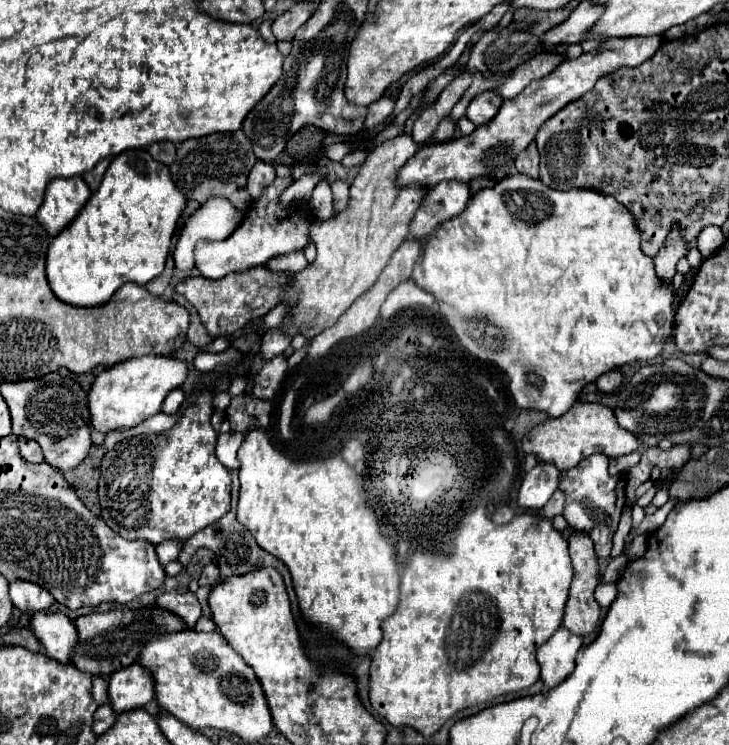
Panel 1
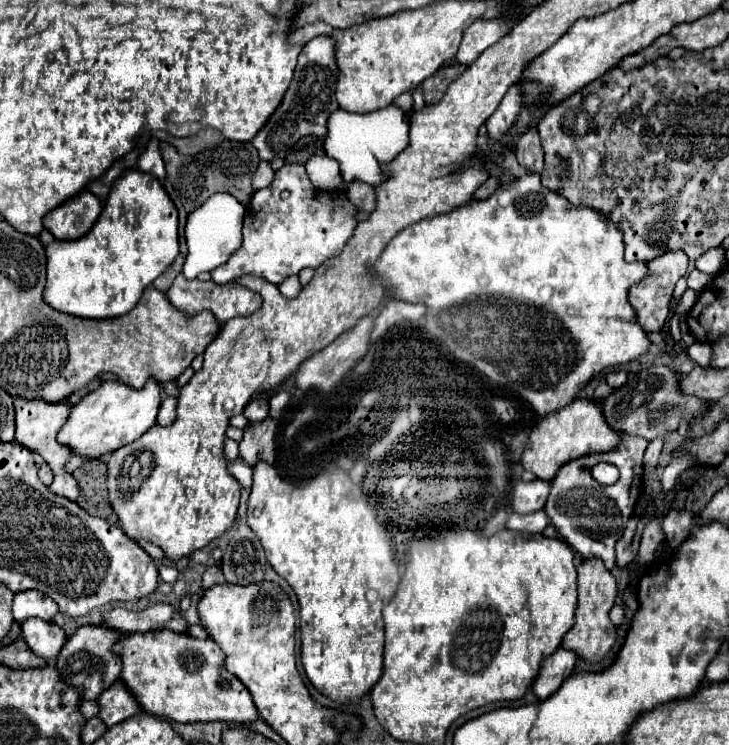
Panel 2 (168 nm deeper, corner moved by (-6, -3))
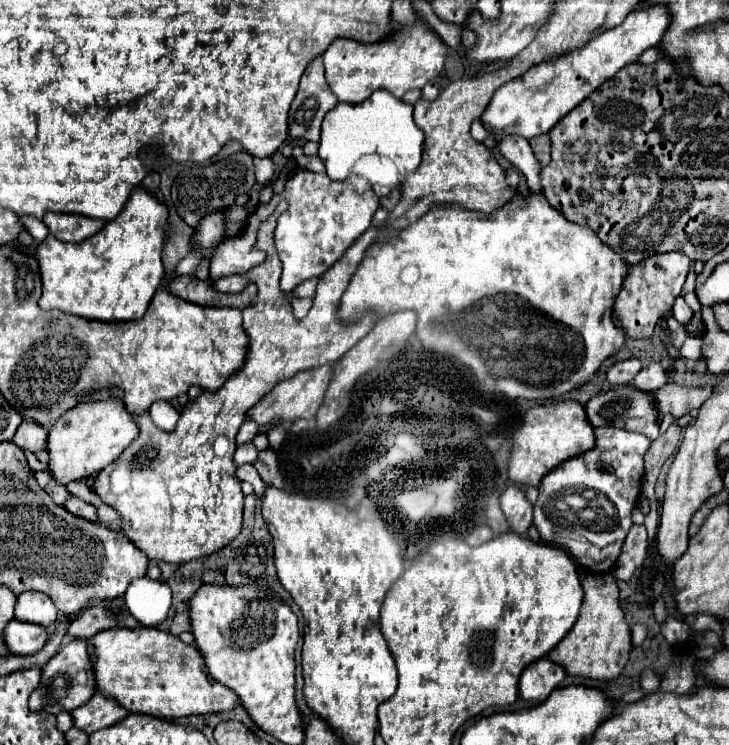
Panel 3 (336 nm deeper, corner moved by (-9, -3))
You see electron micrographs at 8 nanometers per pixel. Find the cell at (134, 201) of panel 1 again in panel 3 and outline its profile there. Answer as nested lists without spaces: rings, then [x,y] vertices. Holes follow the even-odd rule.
[[[138,185],[122,213],[82,243],[62,243],[48,235],[36,249],[42,273],[42,309],[58,309],[96,321],[140,319],[164,277],[162,249],[168,235],[168,207]]]

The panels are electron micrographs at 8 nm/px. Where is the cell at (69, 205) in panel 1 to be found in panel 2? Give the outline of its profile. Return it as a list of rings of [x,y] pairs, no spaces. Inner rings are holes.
[[[83,193],[83,197],[75,197],[75,201],[67,201],[67,205],[59,205],[59,209],[47,213],[43,227],[55,239],[79,239],[93,227],[101,209],[103,205],[93,193]]]

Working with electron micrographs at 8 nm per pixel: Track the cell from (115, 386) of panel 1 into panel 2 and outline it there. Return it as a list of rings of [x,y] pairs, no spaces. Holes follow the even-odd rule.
[[[153,379],[137,391],[121,381],[103,381],[101,387],[89,395],[85,395],[69,413],[67,423],[57,433],[57,441],[63,447],[69,447],[73,455],[85,459],[99,459],[105,453],[113,453],[115,449],[129,445],[139,439],[149,427],[155,425],[155,417],[161,405],[161,385]]]

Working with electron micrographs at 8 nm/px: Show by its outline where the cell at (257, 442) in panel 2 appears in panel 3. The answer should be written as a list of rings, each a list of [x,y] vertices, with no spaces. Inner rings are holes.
[[[272,447],[258,453],[254,467],[256,467],[256,471],[258,471],[258,475],[262,477],[264,483],[270,483],[274,487],[282,487],[282,475],[280,475],[280,469],[278,469],[276,451]]]

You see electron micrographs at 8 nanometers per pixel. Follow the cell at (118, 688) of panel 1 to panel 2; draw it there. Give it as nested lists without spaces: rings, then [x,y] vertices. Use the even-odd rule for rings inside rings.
[[[115,681],[115,685],[105,689],[97,697],[97,705],[99,705],[99,719],[107,727],[113,727],[113,725],[121,723],[123,719],[129,719],[143,711],[137,705],[135,697],[125,689],[125,685],[121,681]]]

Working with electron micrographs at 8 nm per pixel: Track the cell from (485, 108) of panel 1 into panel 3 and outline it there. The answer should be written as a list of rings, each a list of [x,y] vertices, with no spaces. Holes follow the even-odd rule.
[[[498,137],[496,147],[510,163],[514,163],[524,173],[528,187],[536,193],[542,193],[540,165],[530,149],[530,143],[524,137]]]

